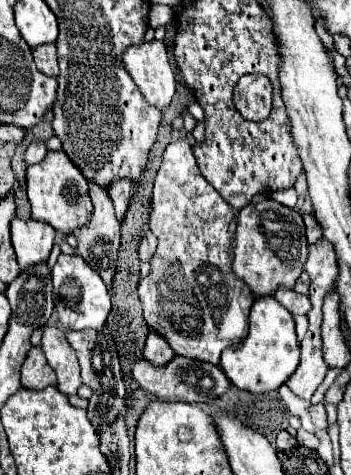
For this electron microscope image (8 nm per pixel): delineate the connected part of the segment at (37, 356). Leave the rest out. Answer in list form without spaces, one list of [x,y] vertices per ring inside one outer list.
[[[32,348],[22,364],[22,386],[28,390],[44,390],[46,386],[56,386],[56,374],[48,366],[44,352],[38,348]]]

